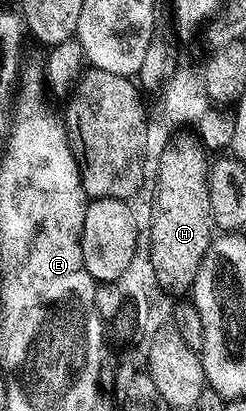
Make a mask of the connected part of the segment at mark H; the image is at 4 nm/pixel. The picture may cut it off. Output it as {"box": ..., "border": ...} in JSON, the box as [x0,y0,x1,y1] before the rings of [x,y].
{"box":[148,135,216,299],"border":[[[194,135],[175,136],[163,149],[166,150],[158,157],[158,194],[150,213],[148,236],[156,283],[160,283],[171,298],[178,299],[193,290],[200,263],[216,236],[212,203],[208,203],[211,162],[206,161],[208,151]]]}

